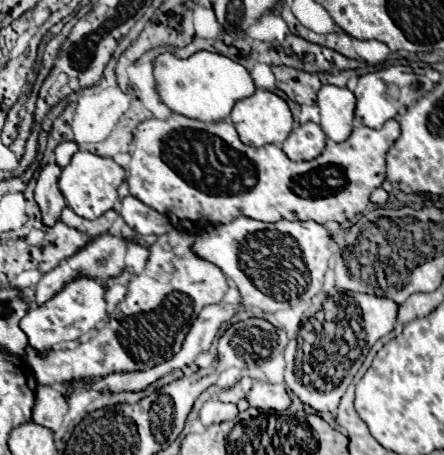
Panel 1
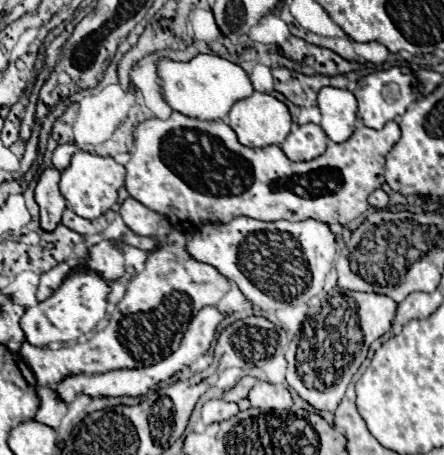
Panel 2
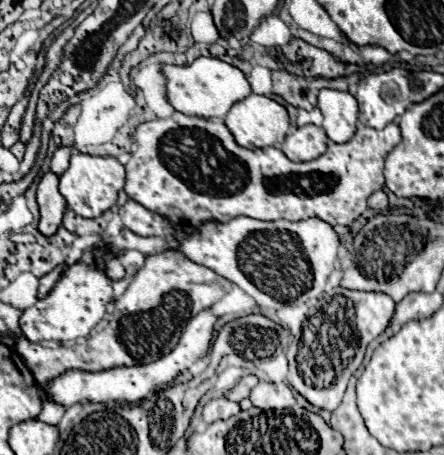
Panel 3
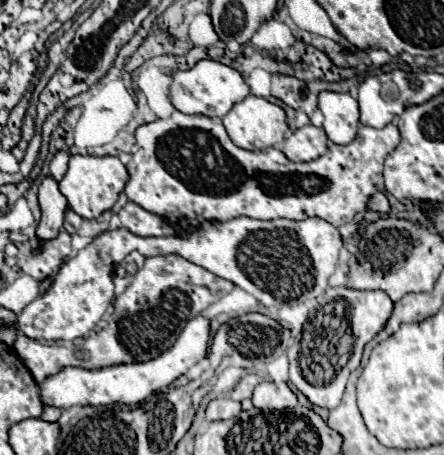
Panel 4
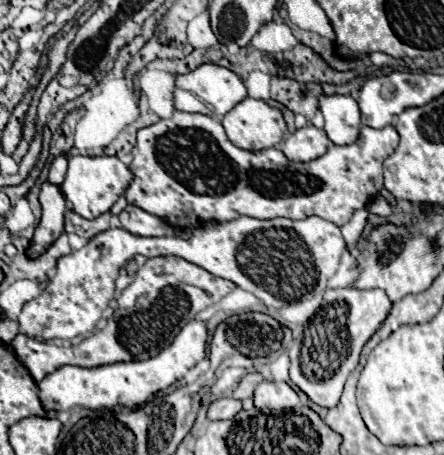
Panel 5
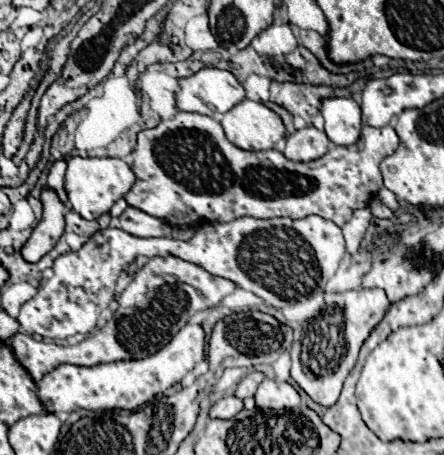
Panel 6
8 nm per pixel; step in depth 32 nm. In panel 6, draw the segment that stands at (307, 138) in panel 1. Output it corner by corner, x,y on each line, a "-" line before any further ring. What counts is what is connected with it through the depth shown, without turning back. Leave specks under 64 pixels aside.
308,126
286,136
284,156
292,162
310,162
324,156
328,152
328,146
330,146
328,136
316,130
314,126

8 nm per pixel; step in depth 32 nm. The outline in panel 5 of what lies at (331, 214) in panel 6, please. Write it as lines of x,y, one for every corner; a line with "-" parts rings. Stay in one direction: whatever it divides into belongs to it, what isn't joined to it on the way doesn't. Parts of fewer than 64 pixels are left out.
174,112
172,118
138,132
130,166
134,180
124,196
128,204
164,218
174,228
196,228
196,218
200,222
228,222
238,216
262,220
276,216
292,220
320,216
336,226
344,226
356,210
366,208
384,188
382,162
396,150
398,140
400,136
394,126
384,126
382,130
362,126
360,138
354,144
330,144
324,156
296,164
276,148
260,152
236,148
216,118

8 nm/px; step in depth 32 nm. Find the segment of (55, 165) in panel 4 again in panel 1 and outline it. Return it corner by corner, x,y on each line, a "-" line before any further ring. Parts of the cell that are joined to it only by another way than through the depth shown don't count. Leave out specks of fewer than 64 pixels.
62,142
62,144
58,144
56,150
54,150
54,154
56,154
56,160
54,160
54,162
56,162
60,168
64,168
64,166
68,166
72,154
78,152
78,150
80,150
80,148
78,148
76,142

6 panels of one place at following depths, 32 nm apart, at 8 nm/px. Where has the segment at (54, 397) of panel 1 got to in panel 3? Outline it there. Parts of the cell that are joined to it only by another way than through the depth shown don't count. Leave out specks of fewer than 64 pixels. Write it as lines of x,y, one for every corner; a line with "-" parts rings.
44,400
42,402
42,412
40,412
40,420
42,422
46,422
46,424
58,424
60,422
60,418
62,418
62,414
64,414
64,406
58,406
58,404
54,404
52,400

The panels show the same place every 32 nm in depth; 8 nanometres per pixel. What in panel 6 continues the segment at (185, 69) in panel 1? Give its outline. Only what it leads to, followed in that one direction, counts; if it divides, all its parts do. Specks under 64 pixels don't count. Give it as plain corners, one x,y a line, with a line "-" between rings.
202,68
190,78
182,78
176,104
184,112
198,112
206,116
224,114
244,100
242,84
226,70

